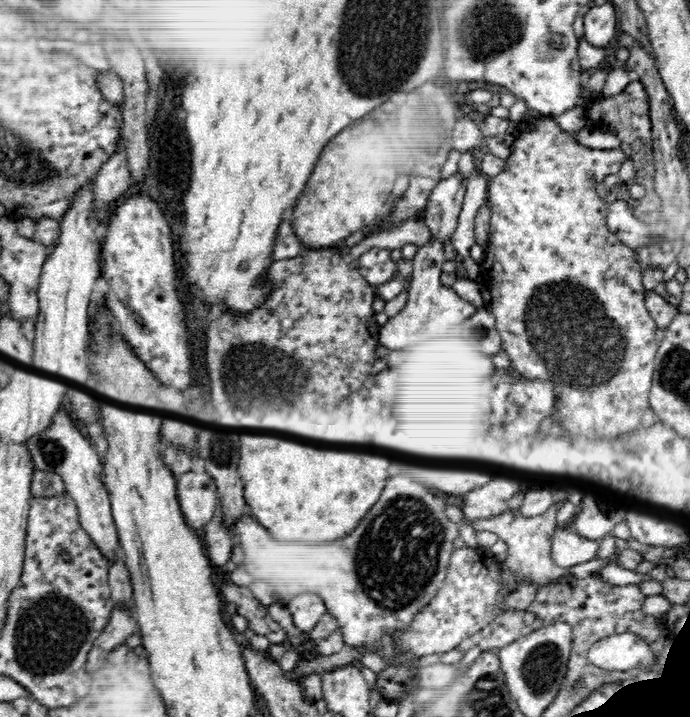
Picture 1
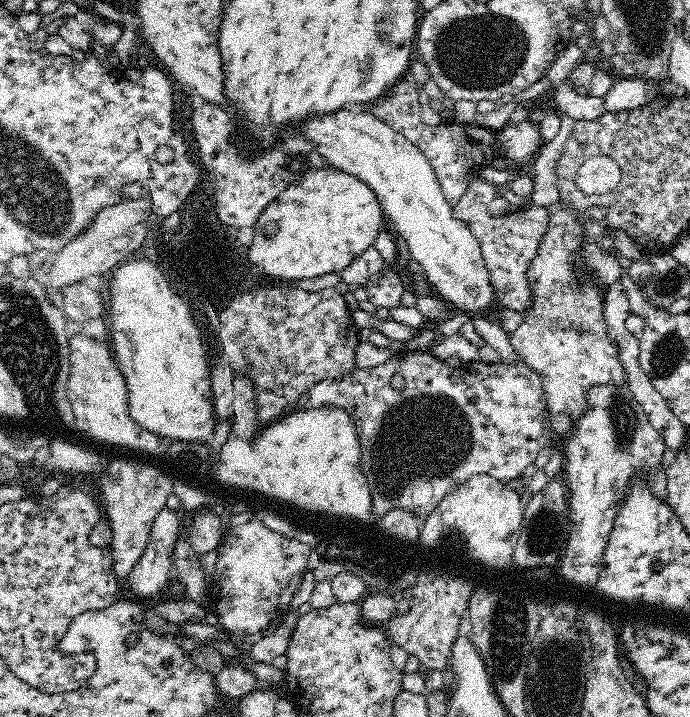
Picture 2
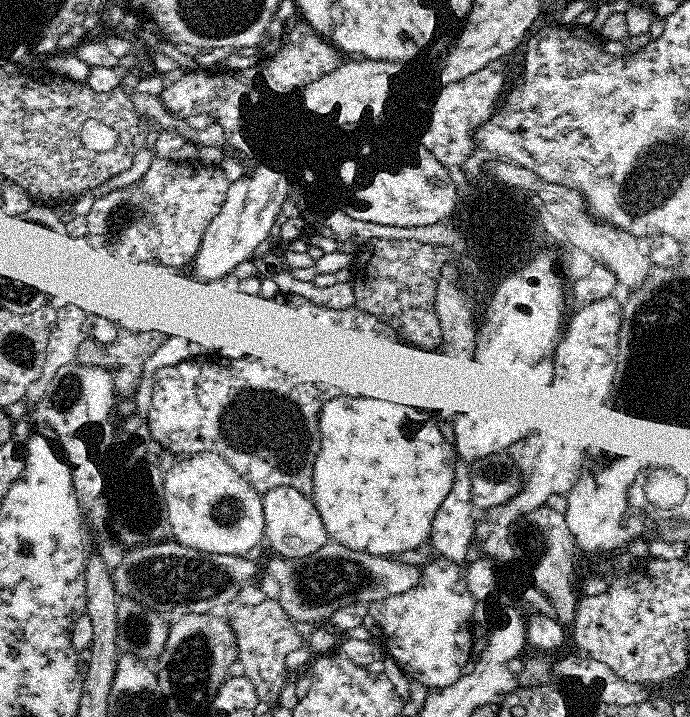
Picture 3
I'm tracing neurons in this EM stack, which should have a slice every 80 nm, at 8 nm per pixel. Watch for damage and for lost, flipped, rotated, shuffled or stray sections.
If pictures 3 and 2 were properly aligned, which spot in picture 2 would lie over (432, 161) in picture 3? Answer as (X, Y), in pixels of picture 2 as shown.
(266, 209)

